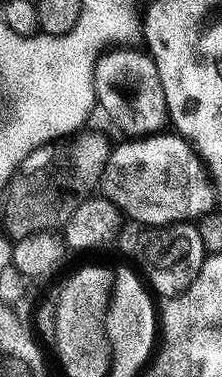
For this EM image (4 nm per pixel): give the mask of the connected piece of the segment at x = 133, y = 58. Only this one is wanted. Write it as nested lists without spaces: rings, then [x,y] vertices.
[[[130,47],[107,48],[98,58],[94,68],[94,95],[100,109],[114,120],[116,128],[126,132],[127,138],[147,137],[158,133],[168,121],[164,83],[160,83],[160,71],[149,52],[126,48]]]

